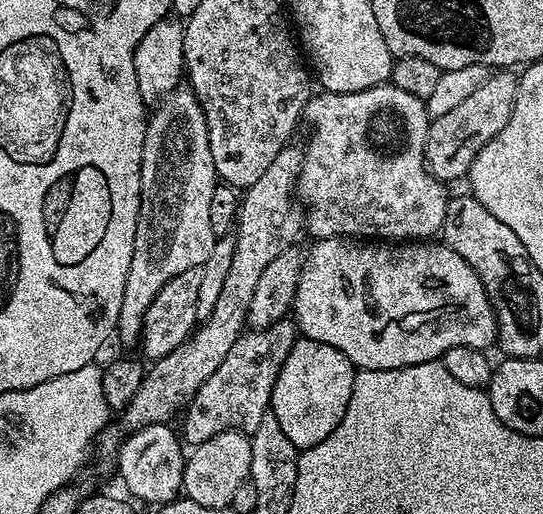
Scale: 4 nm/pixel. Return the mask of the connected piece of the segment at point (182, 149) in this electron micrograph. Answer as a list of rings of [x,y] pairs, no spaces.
[[[189,88],[165,94],[149,115],[144,136],[136,240],[116,331],[116,338],[124,345],[130,346],[133,342],[135,345],[141,339],[142,321],[148,304],[156,300],[156,292],[160,292],[172,276],[180,276],[180,272],[188,272],[188,268],[201,268],[204,260],[208,260],[216,237],[210,226],[210,202],[212,192],[219,185],[212,148],[208,144],[208,124],[197,96]]]

